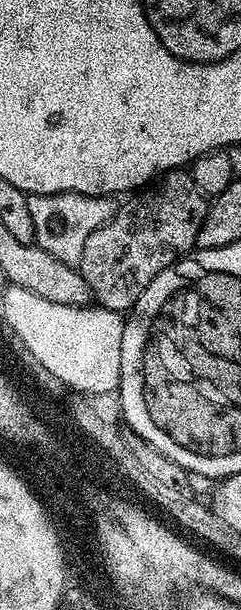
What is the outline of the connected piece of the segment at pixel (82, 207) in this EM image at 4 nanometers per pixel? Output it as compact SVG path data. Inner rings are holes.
M56 193L29 196L28 213L32 213L34 243L60 261L77 265L80 253L84 253L84 241L88 241L88 233L92 233L100 224L107 223L116 214L119 206L119 200L108 195Z

